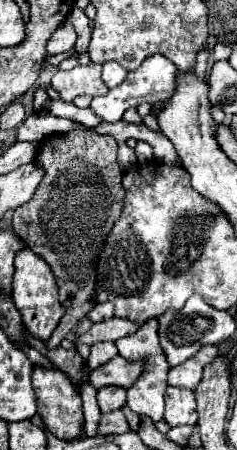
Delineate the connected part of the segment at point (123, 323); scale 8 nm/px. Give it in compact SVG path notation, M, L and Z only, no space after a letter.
M110 317L106 321L94 323L92 329L88 333L84 333L82 337L78 337L76 343L86 343L86 345L94 345L98 341L118 341L126 335L132 335L134 331L140 329L142 323L130 321L130 319L120 319L120 317Z

